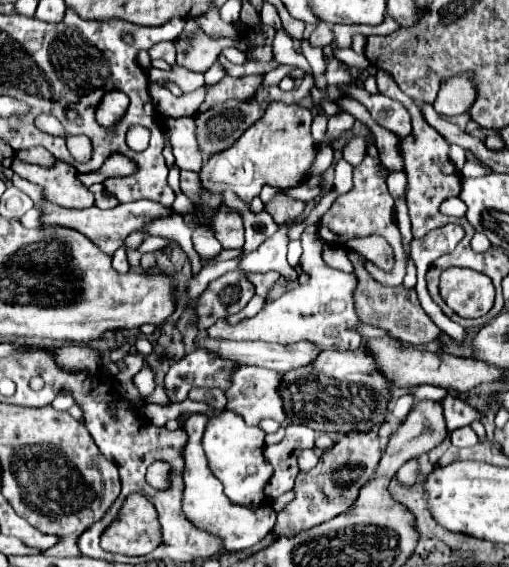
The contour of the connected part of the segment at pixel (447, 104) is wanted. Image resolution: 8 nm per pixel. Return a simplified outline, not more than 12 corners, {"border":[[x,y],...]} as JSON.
{"border":[[473,73],[441,81],[439,115],[467,113],[477,99]]}

